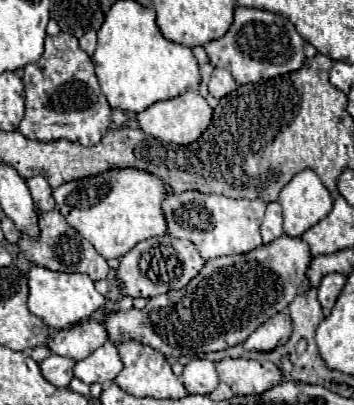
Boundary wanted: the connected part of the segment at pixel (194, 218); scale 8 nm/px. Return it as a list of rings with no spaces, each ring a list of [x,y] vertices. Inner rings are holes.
[[[196,190],[170,194],[162,202],[168,234],[172,238],[192,240],[204,260],[228,254],[246,254],[262,246],[260,224],[264,218],[264,208],[266,208],[264,200],[234,200],[228,196],[202,194]]]

